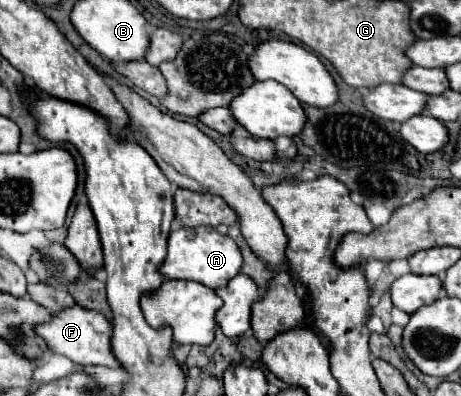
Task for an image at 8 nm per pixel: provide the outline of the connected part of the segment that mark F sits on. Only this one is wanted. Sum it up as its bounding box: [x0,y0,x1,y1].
[34,305,120,369]

